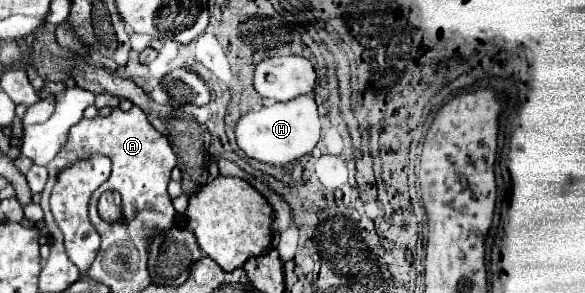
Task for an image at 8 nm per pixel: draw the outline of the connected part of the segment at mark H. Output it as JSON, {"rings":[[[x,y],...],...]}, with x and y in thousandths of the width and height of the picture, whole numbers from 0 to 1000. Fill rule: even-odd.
{"rings":[[[525,321],[494,348],[470,348],[443,375],[429,375],[405,416],[402,464],[409,505],[426,539],[439,539],[443,553],[453,560],[484,567],[535,519],[535,505],[545,485],[545,444],[549,444],[549,416],[545,416],[542,355],[538,334]]]}

